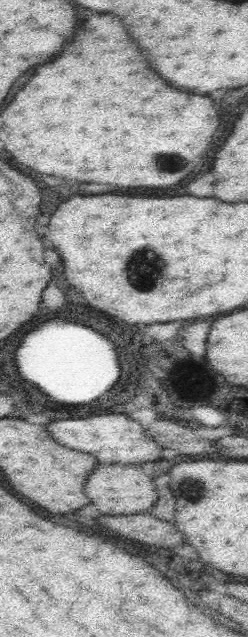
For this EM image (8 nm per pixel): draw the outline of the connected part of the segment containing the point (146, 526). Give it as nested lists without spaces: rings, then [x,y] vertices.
[[[147,513],[142,515],[98,515],[96,523],[104,529],[110,529],[122,537],[136,539],[142,543],[158,545],[158,547],[172,547],[182,541],[182,533],[176,531],[170,523],[150,517]]]

